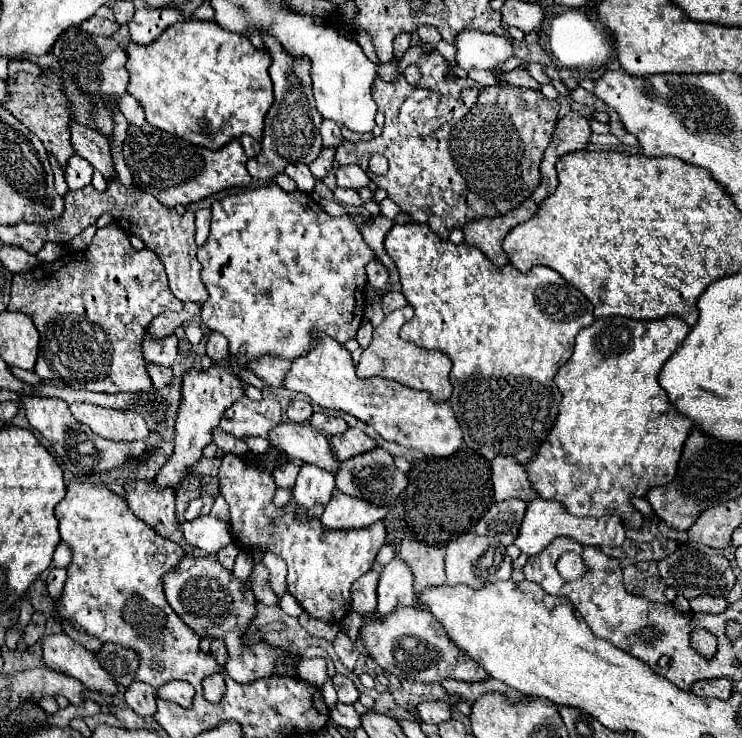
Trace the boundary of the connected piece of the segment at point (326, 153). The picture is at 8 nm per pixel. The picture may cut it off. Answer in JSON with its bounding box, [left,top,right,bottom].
[309,148,335,178]

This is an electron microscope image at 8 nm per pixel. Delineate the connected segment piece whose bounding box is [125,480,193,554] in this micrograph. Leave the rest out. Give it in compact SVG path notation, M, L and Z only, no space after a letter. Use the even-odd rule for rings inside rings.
M153 480L127 482L125 490L129 510L139 520L149 524L157 534L165 536L167 540L177 542L187 554L193 552L193 546L185 542L185 536L179 530L179 522L175 516L175 490L161 490Z

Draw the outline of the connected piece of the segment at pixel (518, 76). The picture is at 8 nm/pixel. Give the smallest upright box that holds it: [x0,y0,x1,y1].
[496,67,541,90]

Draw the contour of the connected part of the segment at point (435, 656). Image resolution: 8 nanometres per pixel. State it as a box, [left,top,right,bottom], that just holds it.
[361,608,489,682]

